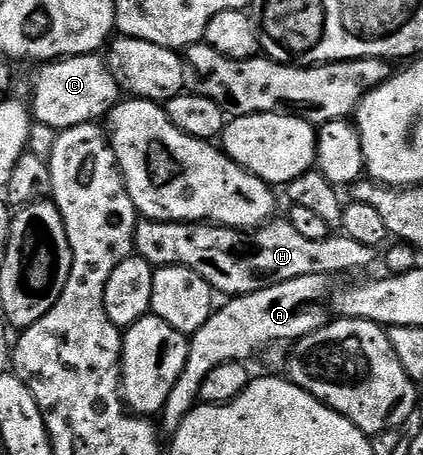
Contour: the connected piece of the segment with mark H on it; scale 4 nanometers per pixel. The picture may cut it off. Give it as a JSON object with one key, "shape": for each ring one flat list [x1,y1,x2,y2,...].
{"shape":[[271,219,257,229,230,229,227,225,212,225,197,221,147,221,139,220,134,228,134,247,137,256,155,267,164,265,183,265,196,275,200,275,210,284,215,294,226,293,227,298,243,297,270,285,279,285,288,279,300,279,300,275,337,275,352,273,356,269,366,269,374,261,376,250,364,247,364,243,356,243,356,239,348,239,344,235,331,235,328,239,307,239,299,235,296,227,292,227,289,219]]}

